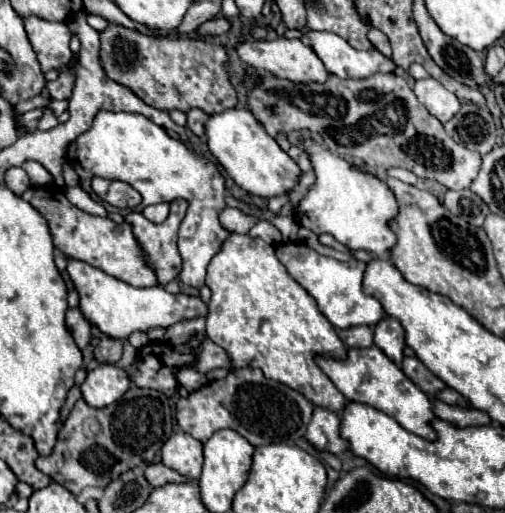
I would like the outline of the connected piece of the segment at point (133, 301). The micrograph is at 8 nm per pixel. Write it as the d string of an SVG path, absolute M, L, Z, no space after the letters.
M66 259L66 271L78 291L80 303L78 309L90 321L96 325L104 335L112 339L126 339L134 331L148 331L150 327L170 327L182 319L196 319L208 313L206 303L200 297L188 297L188 295L170 295L164 291L164 287L132 287L102 269L96 269L92 265L86 265L84 261Z

